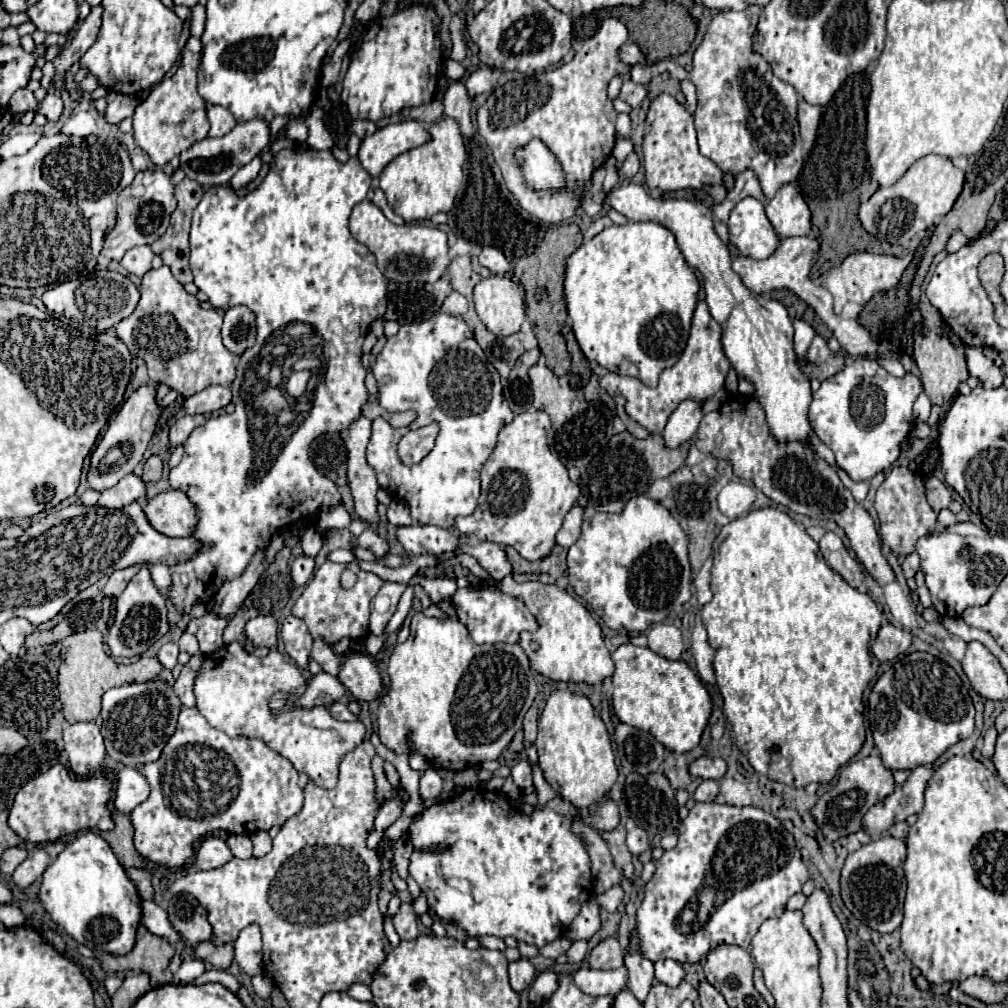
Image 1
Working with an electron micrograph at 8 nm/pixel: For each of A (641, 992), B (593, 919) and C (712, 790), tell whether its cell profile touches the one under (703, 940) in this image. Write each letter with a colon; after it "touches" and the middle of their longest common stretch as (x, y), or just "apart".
A: touches (640, 949)
B: apart
C: touches (704, 801)

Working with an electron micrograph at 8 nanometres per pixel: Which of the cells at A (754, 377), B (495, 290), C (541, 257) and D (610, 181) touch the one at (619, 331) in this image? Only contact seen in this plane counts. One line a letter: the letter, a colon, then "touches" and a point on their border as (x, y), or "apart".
A: touches (671, 233)
B: apart
C: touches (563, 282)
D: apart

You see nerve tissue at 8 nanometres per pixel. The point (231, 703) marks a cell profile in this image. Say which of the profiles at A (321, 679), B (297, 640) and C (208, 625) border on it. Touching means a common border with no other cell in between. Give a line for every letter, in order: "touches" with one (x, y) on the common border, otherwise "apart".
A: touches (306, 707)
B: touches (296, 663)
C: touches (215, 650)

